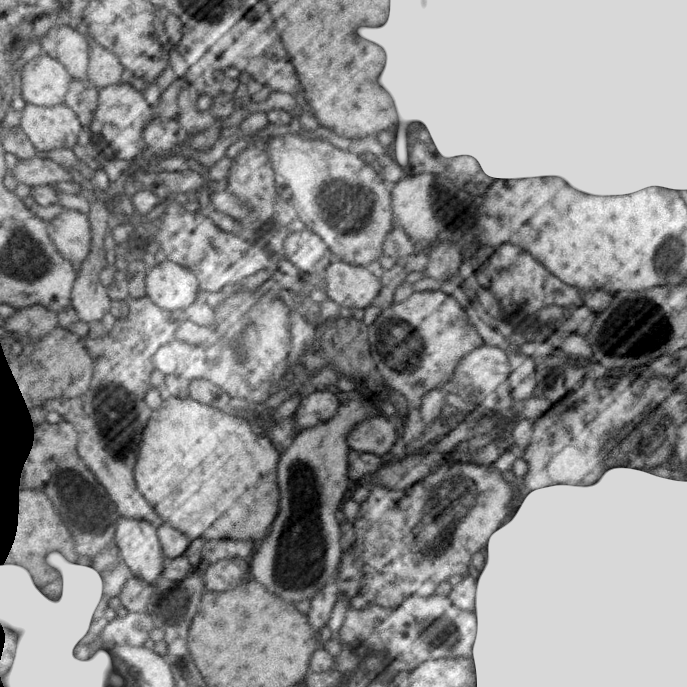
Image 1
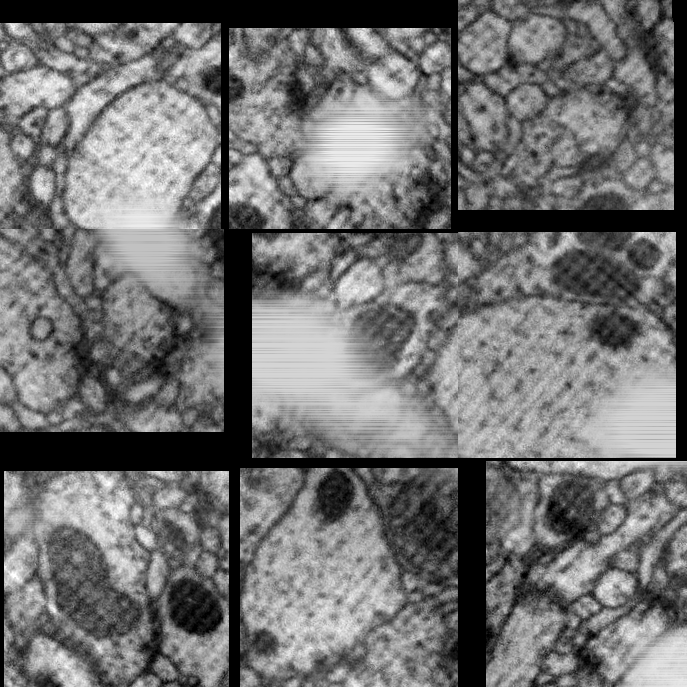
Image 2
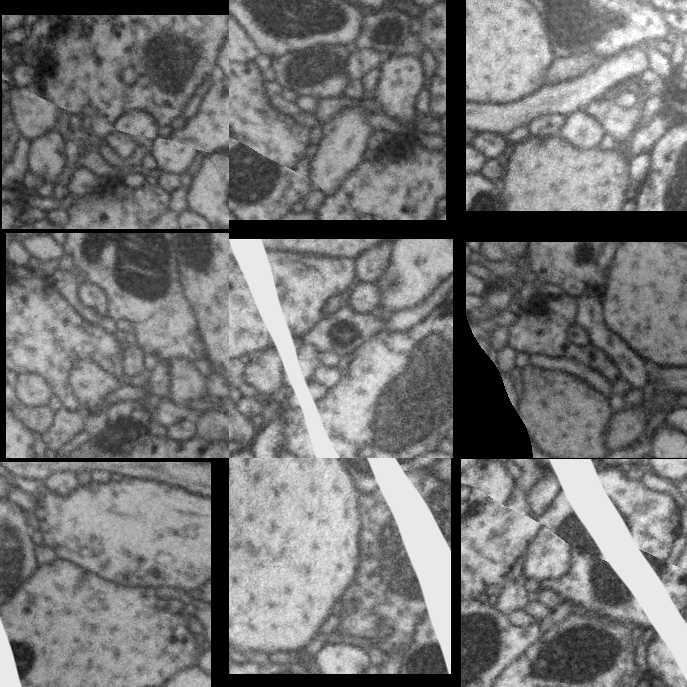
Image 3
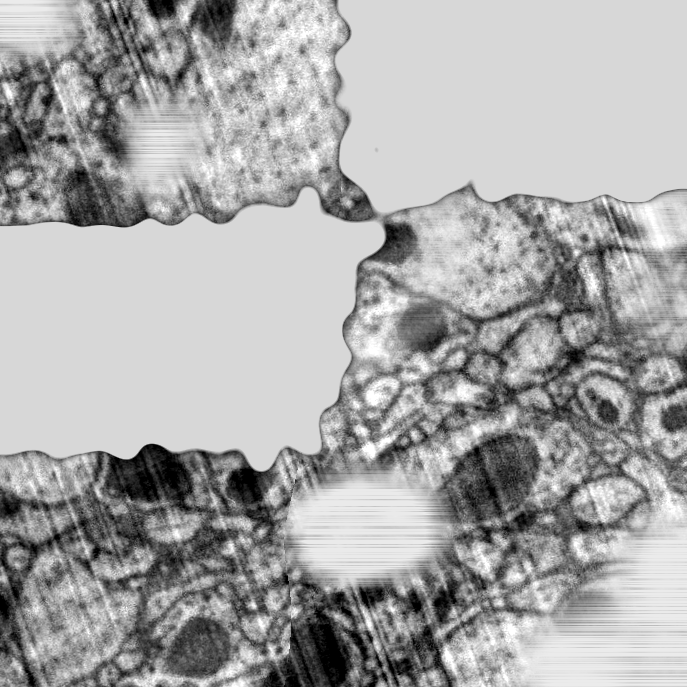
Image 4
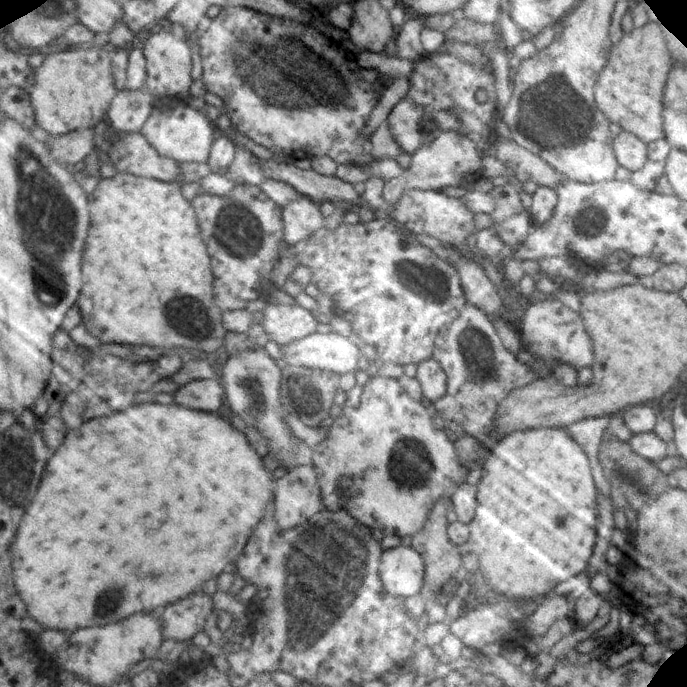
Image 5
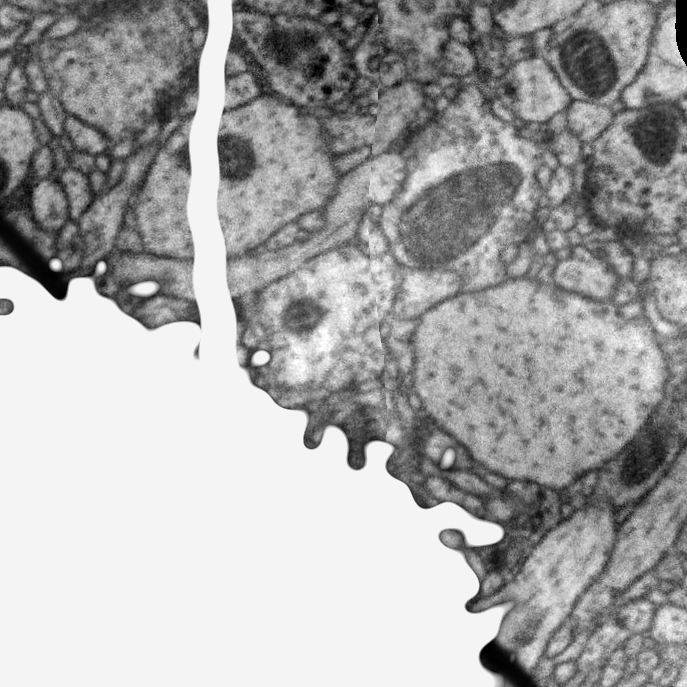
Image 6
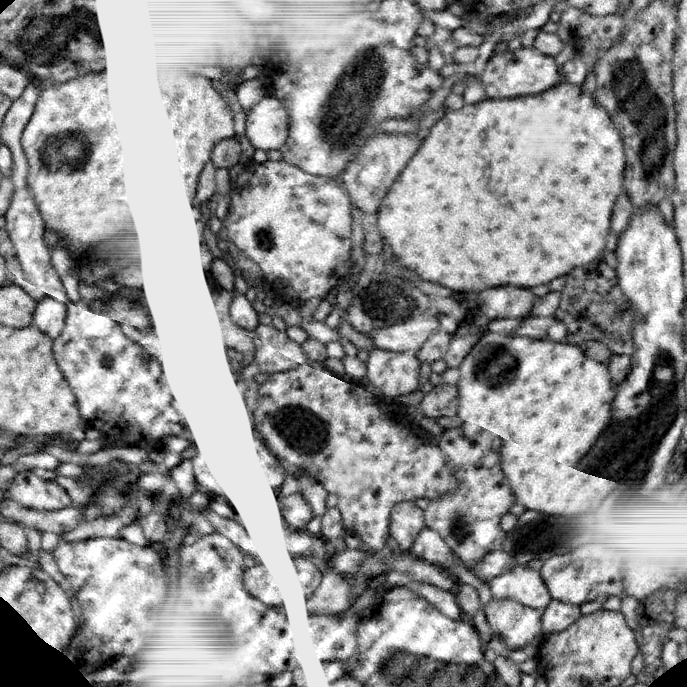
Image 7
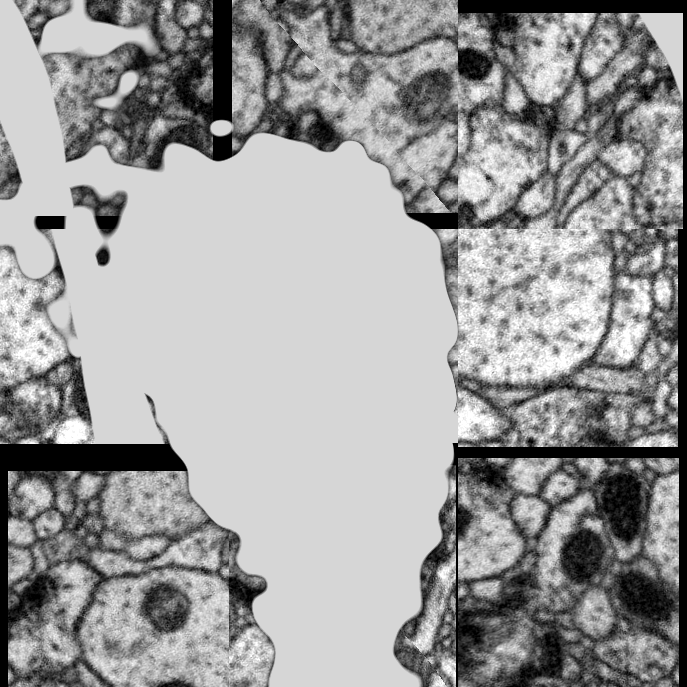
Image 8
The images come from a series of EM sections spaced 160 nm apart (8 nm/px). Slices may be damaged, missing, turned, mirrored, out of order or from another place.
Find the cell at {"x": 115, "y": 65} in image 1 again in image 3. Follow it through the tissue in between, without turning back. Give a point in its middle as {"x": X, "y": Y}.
{"x": 34, "y": 389}

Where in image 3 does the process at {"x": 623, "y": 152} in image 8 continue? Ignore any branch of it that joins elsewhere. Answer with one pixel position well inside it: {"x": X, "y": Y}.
{"x": 265, "y": 373}

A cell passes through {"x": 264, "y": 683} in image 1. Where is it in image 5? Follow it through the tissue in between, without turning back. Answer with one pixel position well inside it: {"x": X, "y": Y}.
{"x": 641, "y": 340}

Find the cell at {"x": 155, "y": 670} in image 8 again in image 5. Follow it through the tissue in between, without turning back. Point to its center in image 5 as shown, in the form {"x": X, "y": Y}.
{"x": 534, "y": 526}

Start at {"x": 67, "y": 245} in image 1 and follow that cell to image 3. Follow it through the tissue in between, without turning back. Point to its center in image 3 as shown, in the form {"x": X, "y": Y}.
{"x": 34, "y": 111}

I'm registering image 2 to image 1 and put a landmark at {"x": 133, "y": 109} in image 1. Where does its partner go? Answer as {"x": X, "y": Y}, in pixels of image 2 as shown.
{"x": 487, "y": 126}

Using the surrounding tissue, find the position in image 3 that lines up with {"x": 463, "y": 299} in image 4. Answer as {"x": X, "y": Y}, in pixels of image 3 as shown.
{"x": 95, "y": 678}

